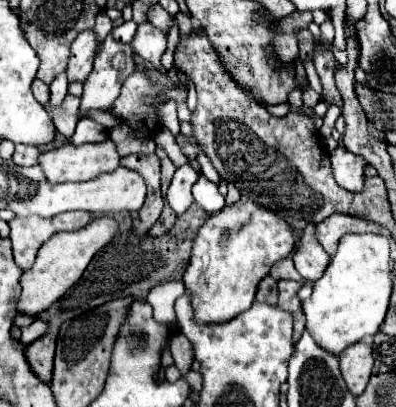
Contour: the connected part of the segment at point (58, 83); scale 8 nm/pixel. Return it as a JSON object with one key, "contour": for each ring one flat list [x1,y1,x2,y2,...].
{"contour":[[60,73,50,83,50,105,60,105,66,95,68,95,68,79,66,79,66,73]]}

